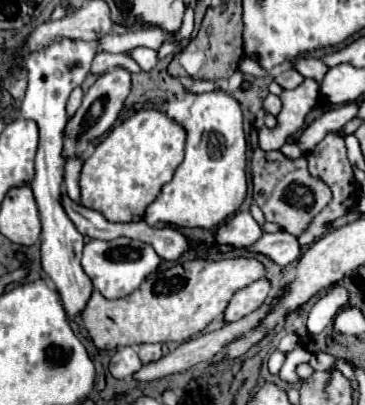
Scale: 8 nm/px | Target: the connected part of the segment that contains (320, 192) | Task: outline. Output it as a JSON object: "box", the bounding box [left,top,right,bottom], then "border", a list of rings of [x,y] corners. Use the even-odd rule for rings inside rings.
{"box":[248,125,330,235],"border":[[[252,125],[248,143],[252,149],[250,169],[254,183],[254,201],[266,215],[266,221],[280,225],[282,231],[300,235],[310,219],[330,203],[330,189],[320,179],[314,179],[308,173],[306,157],[290,159],[282,151],[262,151],[258,145],[258,129]]]}

